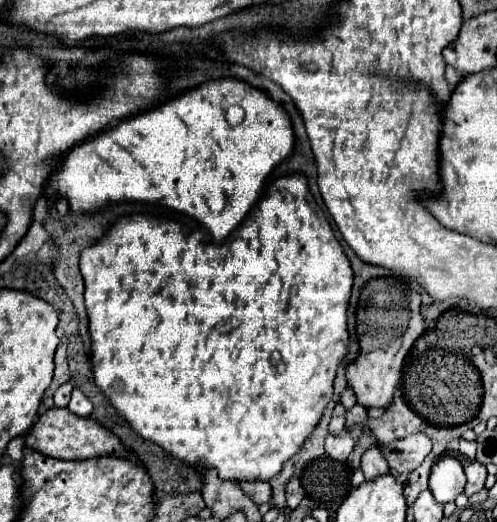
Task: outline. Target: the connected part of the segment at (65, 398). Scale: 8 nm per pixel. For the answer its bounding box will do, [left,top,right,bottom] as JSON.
[54,382,74,408]

